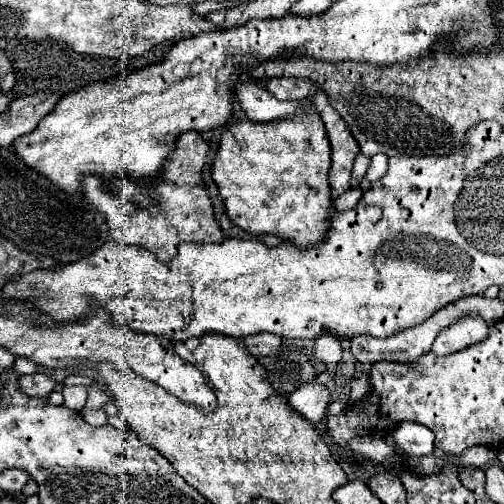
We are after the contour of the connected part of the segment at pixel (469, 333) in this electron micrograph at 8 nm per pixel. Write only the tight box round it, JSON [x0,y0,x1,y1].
[433,317,489,355]

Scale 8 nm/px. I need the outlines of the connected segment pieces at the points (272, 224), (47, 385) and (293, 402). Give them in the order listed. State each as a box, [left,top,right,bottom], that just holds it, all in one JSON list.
[[213,113,335,247],[19,373,55,397],[289,383,329,425]]

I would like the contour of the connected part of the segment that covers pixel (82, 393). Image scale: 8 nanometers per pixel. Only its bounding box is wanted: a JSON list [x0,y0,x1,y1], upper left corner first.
[63,385,87,411]

